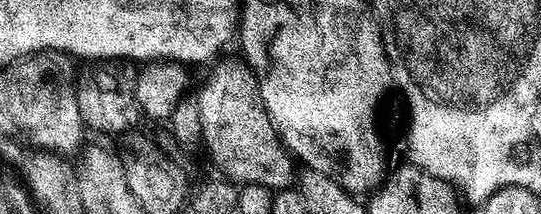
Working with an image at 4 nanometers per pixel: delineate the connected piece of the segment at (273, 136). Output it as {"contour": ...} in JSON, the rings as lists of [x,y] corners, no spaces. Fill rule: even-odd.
{"contour":[[[238,62],[214,64],[215,72],[208,79],[207,88],[199,95],[201,137],[211,146],[215,163],[228,180],[239,185],[263,186],[278,193],[290,188],[294,179],[296,182],[297,163],[271,124],[254,70],[246,62]]]}

